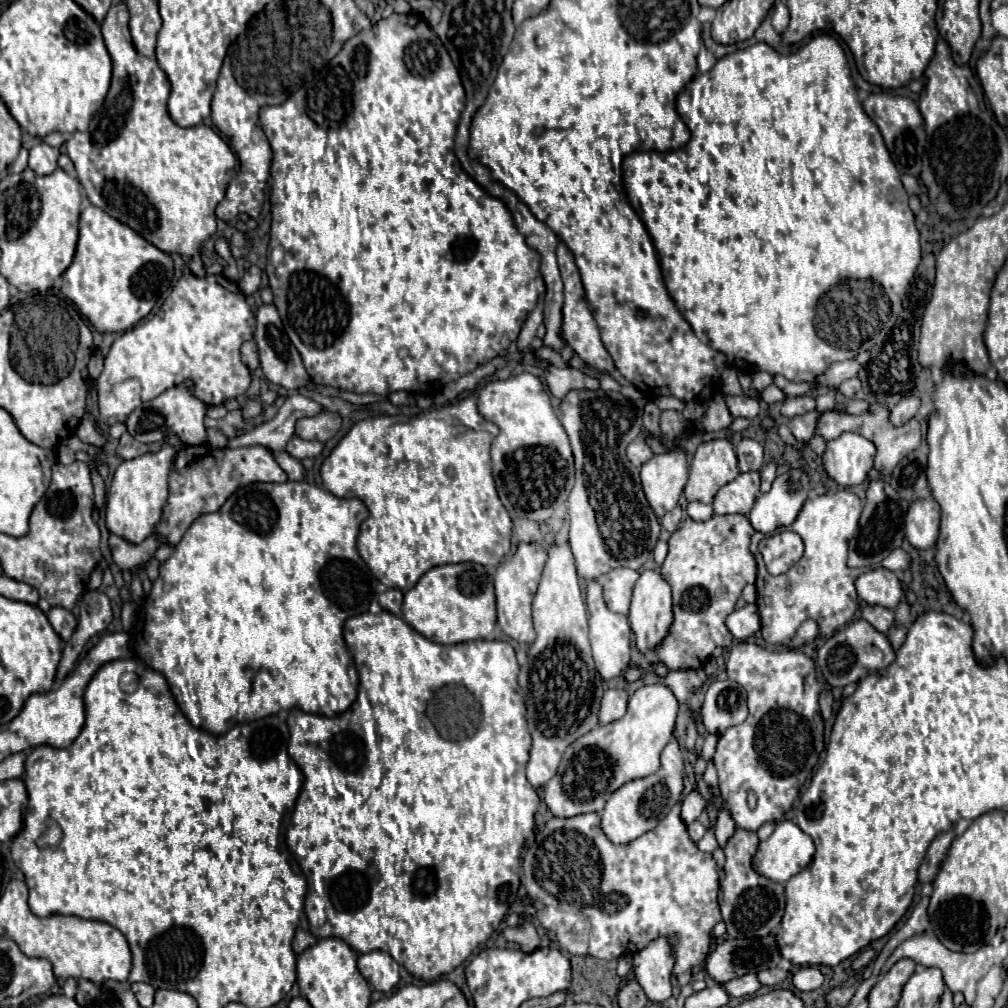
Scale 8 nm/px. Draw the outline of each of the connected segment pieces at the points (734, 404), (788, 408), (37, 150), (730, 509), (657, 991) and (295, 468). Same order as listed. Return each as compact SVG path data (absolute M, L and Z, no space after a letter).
M724 394L724 400L726 400L726 406L730 410L730 414L734 418L742 416L742 418L748 418L752 420L756 414L758 414L758 400L756 398L748 398L748 396L732 396L732 394Z
M788 396L784 402L782 402L782 416L786 418L794 418L794 416L800 416L800 414L806 414L806 412L812 412L816 408L816 402L814 398L810 396Z
M36 144L34 148L30 148L30 158L28 158L28 166L38 174L38 176L46 176L46 174L52 174L56 168L58 168L58 164L56 164L56 160L58 160L58 156L60 156L60 150L58 148L52 148L52 146L48 146L48 144Z
M746 472L738 474L736 480L728 482L714 496L714 514L748 514L760 490L760 474Z
M658 938L634 954L634 974L650 1002L660 1002L670 998L672 966L674 958L666 938Z
M274 452L274 458L280 464L280 468L288 474L288 480L302 480L304 478L302 464L296 458L292 458L288 452Z

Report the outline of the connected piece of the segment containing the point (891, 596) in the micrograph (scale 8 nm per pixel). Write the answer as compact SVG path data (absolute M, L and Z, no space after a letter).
M876 568L858 576L856 590L858 596L868 604L880 604L886 608L896 608L896 604L904 596L902 582L888 568Z

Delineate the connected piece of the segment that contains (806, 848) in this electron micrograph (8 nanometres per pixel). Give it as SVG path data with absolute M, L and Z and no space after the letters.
M782 820L776 824L772 836L760 842L758 852L752 858L752 866L772 882L788 882L810 864L812 856L812 838L794 822Z

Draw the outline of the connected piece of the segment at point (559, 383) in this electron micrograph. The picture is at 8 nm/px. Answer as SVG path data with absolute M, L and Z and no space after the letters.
M548 366L544 380L546 380L548 390L556 398L564 398L566 392L570 392L572 388L598 388L598 380L584 376L580 370L574 370L574 368L562 370L556 366Z

